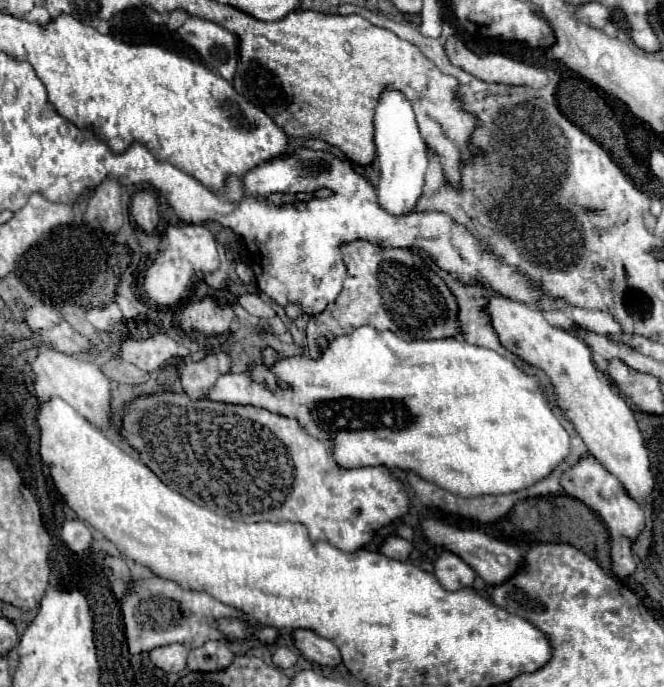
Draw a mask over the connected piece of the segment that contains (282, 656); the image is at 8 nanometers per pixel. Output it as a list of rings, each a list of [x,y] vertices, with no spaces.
[[[277,648],[277,652],[273,654],[273,664],[277,668],[291,668],[291,666],[295,666],[295,662],[297,662],[297,656],[287,648]]]

